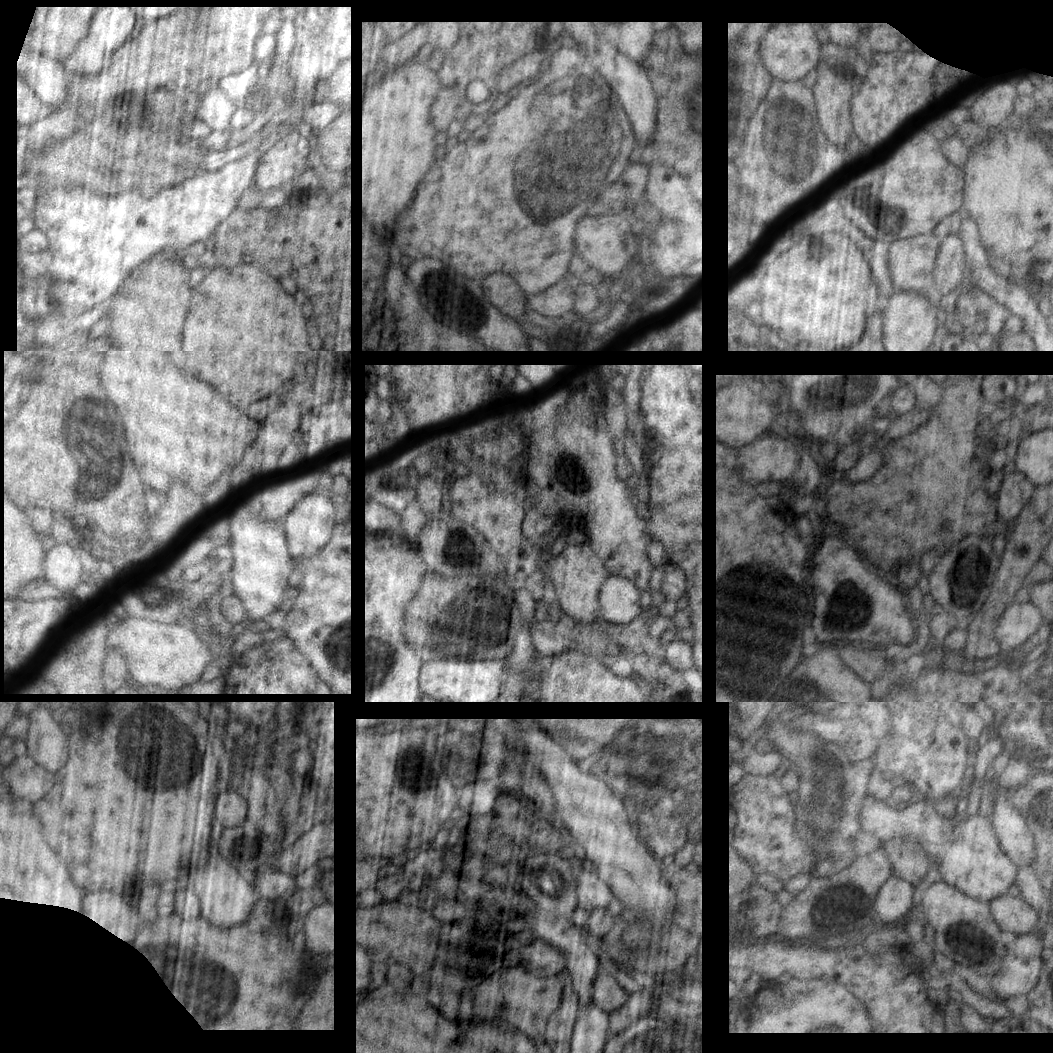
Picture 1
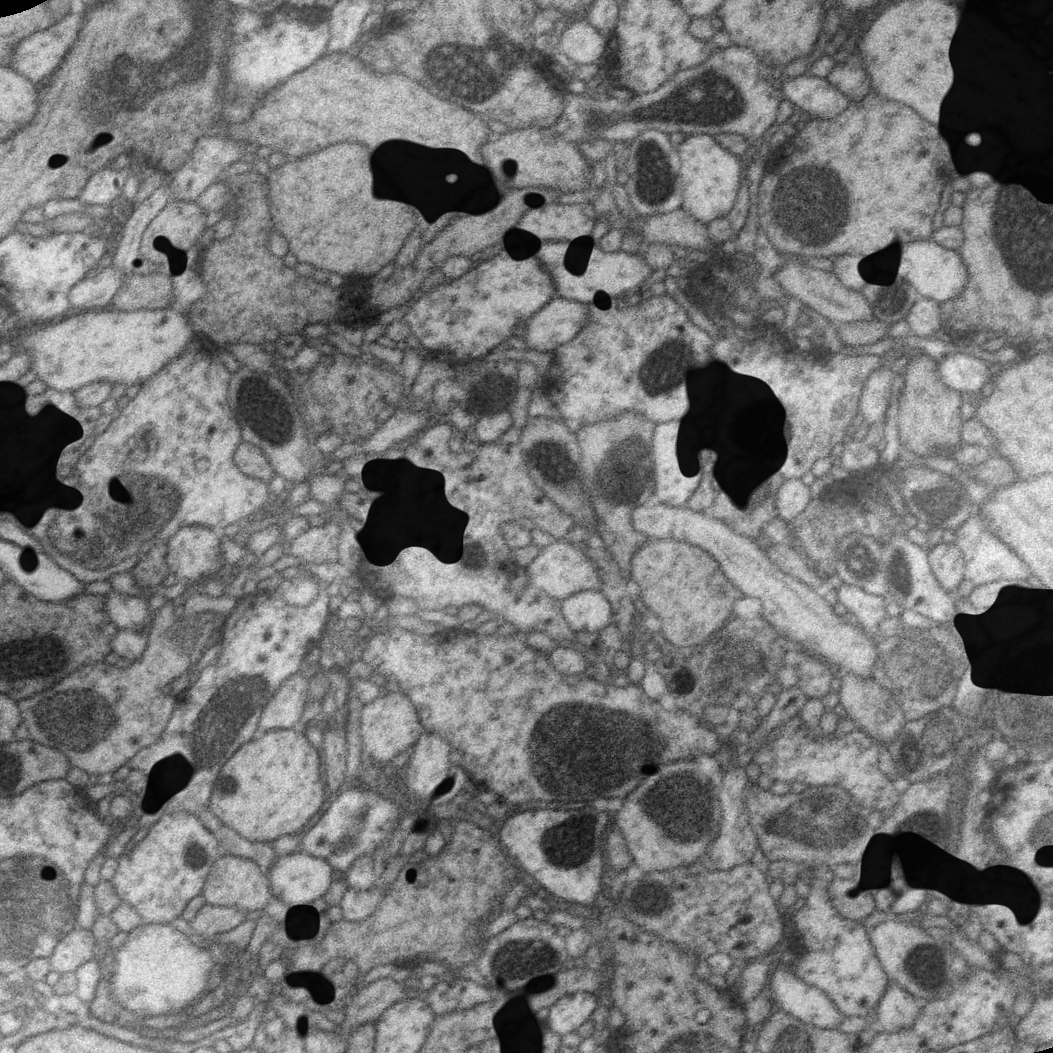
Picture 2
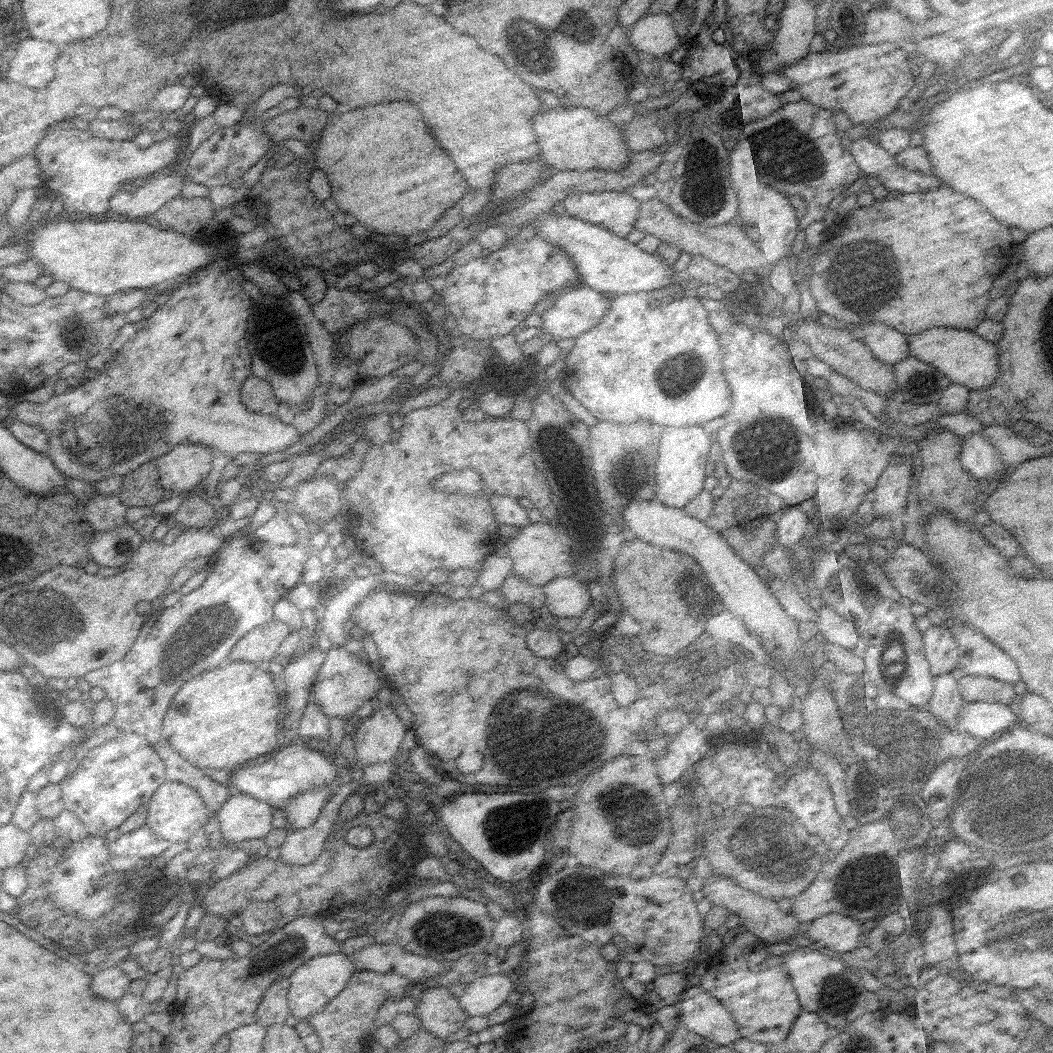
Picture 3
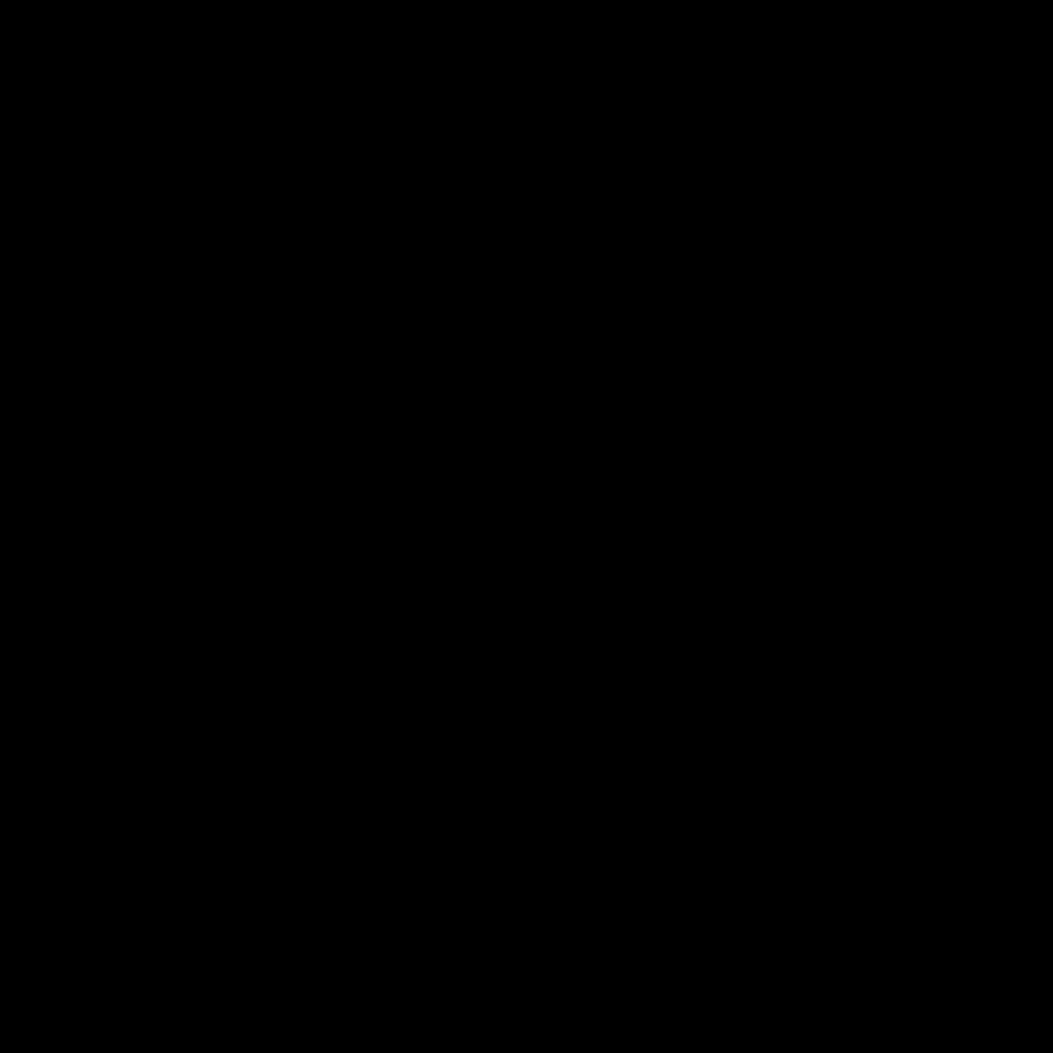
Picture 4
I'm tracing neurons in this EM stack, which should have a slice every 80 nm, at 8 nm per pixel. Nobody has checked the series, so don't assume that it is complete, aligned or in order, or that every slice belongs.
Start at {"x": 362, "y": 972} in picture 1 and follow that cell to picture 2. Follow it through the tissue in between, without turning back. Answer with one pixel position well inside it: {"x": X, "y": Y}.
{"x": 965, "y": 374}

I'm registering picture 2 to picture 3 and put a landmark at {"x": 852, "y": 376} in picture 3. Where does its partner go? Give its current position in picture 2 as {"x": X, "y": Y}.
{"x": 815, "y": 305}

